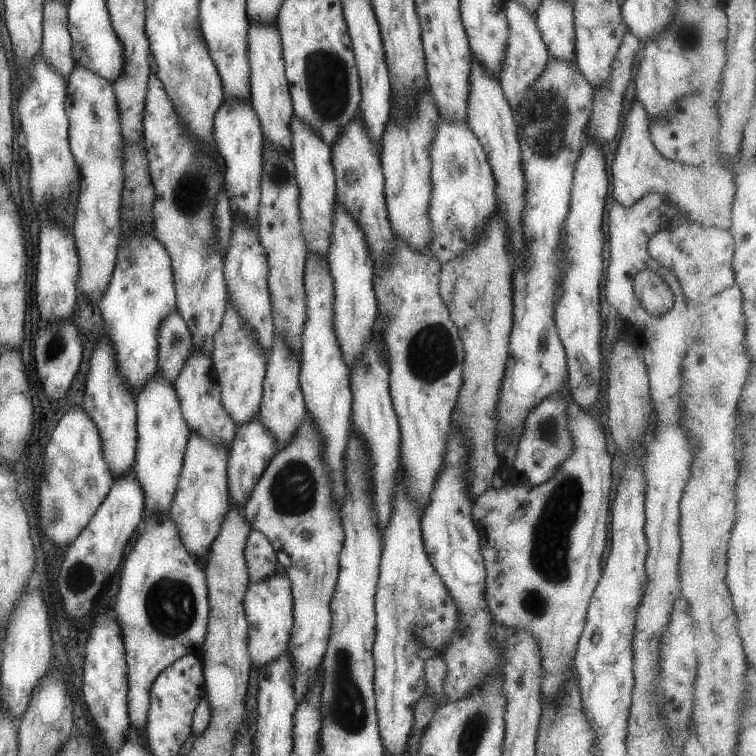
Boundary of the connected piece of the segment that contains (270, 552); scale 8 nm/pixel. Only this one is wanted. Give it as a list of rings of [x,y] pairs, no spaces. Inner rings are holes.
[[[250,530],[243,547],[249,584],[270,583],[278,563],[275,551],[258,530]]]

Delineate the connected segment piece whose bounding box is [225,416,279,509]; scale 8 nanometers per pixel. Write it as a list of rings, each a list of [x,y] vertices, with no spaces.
[[[258,416],[248,423],[236,428],[231,444],[229,444],[226,460],[226,489],[228,490],[228,502],[242,509],[248,496],[253,490],[254,484],[267,466],[269,459],[279,449],[274,444],[271,433],[261,424]]]

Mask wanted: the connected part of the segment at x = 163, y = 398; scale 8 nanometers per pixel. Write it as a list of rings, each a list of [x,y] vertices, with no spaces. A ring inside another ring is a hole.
[[[153,373],[134,396],[136,402],[136,447],[132,475],[144,494],[143,517],[168,512],[182,467],[190,433],[182,417],[178,396],[171,382]]]

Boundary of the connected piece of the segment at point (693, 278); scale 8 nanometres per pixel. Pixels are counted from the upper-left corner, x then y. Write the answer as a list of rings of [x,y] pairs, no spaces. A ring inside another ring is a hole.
[[[683,221],[681,226],[656,232],[645,249],[653,261],[676,274],[687,303],[693,307],[699,299],[711,298],[736,285],[733,266],[736,242],[731,231],[716,226],[701,226]]]

